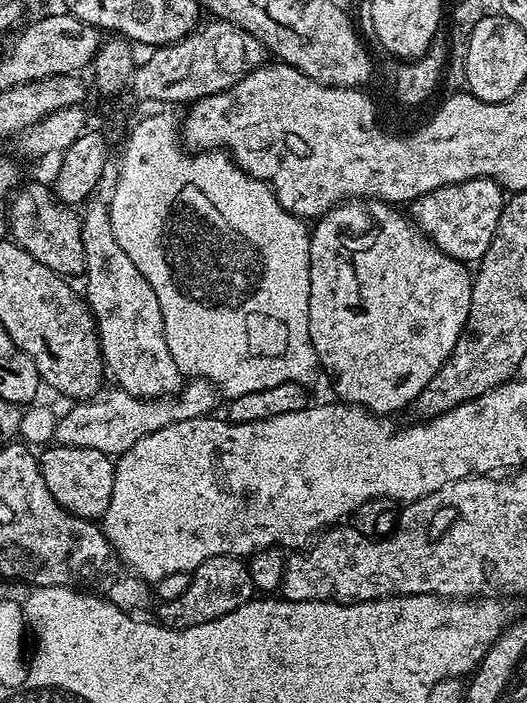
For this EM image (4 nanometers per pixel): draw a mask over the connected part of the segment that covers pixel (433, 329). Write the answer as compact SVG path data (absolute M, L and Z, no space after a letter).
M353 198L337 204L336 207L324 213L315 221L310 235L310 342L316 351L319 367L324 368L336 379L336 392L341 401L349 406L367 408L377 414L392 414L399 408L404 408L415 401L416 395L438 374L438 370L450 358L462 330L466 326L466 318L470 314L470 298L472 297L471 271L467 272L465 265L459 260L442 254L428 240L428 237L412 223L403 211L393 205L375 198Z

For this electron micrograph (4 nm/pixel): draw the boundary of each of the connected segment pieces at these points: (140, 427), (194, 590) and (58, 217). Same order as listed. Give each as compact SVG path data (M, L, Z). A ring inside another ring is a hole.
M199 378L189 379L175 396L163 396L157 400L143 400L112 386L97 392L90 400L73 403L72 409L57 419L54 440L59 446L98 450L102 454L118 458L130 450L134 442L146 438L146 434L154 434L154 430L162 430L162 426L215 413L216 396L218 397L217 385L211 380Z
M215 556L206 558L189 578L189 585L178 598L159 605L159 623L165 628L189 628L202 622L214 622L214 618L222 618L222 614L230 614L230 610L238 610L238 606L247 604L253 599L254 589L247 563L238 556Z
M26 184L17 187L8 206L6 228L7 231L12 231L10 233L11 239L19 248L25 248L31 256L38 258L38 262L42 262L42 266L50 266L50 270L54 270L58 275L65 278L73 278L72 276L76 275L79 277L85 271L80 216L77 213L72 213L75 211L71 207L59 203L49 185L47 188L44 184Z

